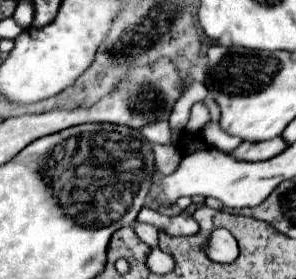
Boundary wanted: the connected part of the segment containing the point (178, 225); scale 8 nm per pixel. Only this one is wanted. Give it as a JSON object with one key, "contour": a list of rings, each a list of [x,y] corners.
{"contour":[[[147,206],[141,208],[139,216],[137,216],[137,222],[143,222],[143,224],[151,224],[155,226],[157,230],[165,232],[165,234],[171,234],[171,236],[192,236],[199,232],[199,225],[189,214],[179,214],[179,216],[163,216]]]}

